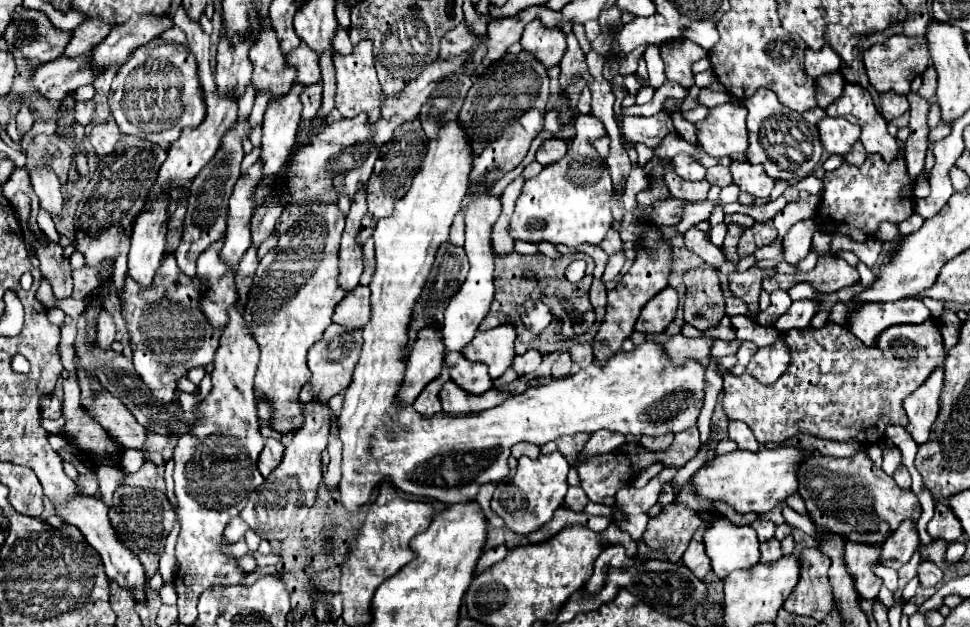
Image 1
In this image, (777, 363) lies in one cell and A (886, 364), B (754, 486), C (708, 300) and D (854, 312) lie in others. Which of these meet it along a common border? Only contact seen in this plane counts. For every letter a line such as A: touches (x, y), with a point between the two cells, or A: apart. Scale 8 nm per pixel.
A: touches (783, 371)
B: apart
C: apart
D: apart

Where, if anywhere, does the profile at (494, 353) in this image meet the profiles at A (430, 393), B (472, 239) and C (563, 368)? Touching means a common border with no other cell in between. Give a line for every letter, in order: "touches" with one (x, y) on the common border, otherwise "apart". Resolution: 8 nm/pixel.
A: apart
B: touches (470, 342)
C: apart

